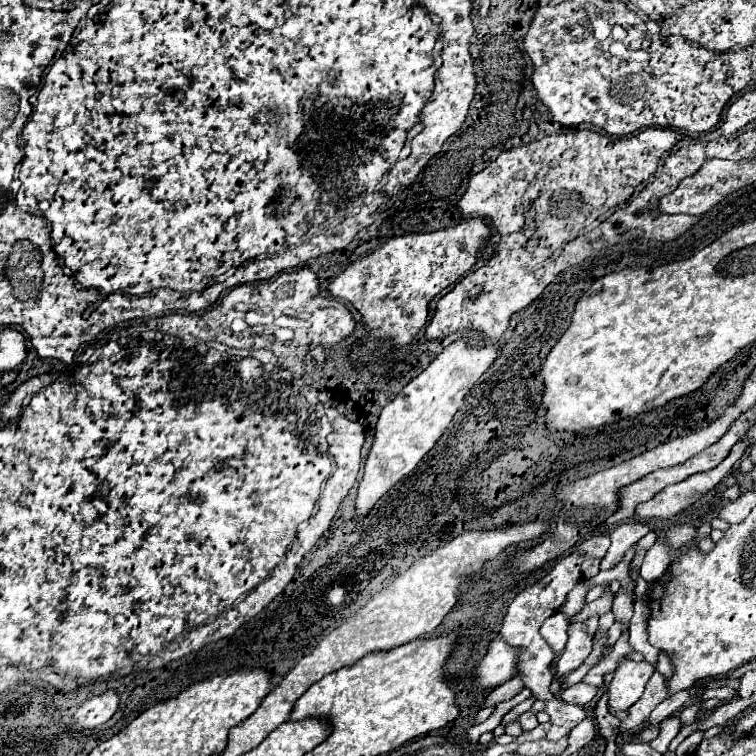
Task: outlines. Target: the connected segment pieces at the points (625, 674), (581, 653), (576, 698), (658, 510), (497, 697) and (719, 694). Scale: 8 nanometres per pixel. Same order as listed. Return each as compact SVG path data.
M622 659L608 687L608 697L610 697L608 705L624 711L632 703L636 703L636 699L640 699L640 695L644 693L644 687L654 671L656 671L654 665L648 661L636 663L630 659Z
M574 621L568 627L568 643L556 661L556 675L564 675L582 665L592 651L592 635L586 631L584 621Z
M576 683L576 685L568 687L566 693L560 693L560 699L566 701L566 703L574 703L574 705L582 705L584 707L584 705L588 705L594 699L596 691L598 691L598 687L594 687L594 685Z
M740 439L732 447L730 455L718 467L704 471L704 473L694 473L680 483L664 487L664 491L656 493L650 501L640 503L636 507L636 513L632 519L638 519L638 521L654 519L654 521L658 521L658 519L670 519L670 517L678 515L680 511L684 511L684 507L688 507L688 503L692 503L692 499L696 499L696 495L702 495L704 491L716 487L720 483L720 479L742 457L742 453L746 453L746 449L748 449L748 441Z
M518 675L514 677L514 679L510 679L508 683L504 683L504 685L500 685L500 687L496 687L488 697L486 697L486 701L484 701L484 707L496 707L498 703L502 703L502 701L508 701L508 699L512 699L512 697L516 697L520 691L522 691L522 679L518 681Z
M714 687L714 689L706 689L704 693L702 693L702 699L710 699L710 697L716 697L716 699L720 699L720 701L730 701L730 699L734 699L734 695L736 695L736 691L732 689L732 687Z

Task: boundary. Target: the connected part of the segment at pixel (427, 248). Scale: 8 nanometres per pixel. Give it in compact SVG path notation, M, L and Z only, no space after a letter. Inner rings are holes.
M482 219L460 221L454 227L432 233L408 233L390 239L374 253L350 263L330 285L332 297L348 301L362 313L362 323L374 339L392 339L394 345L406 345L426 325L428 303L464 277L474 267L482 241L488 237Z

